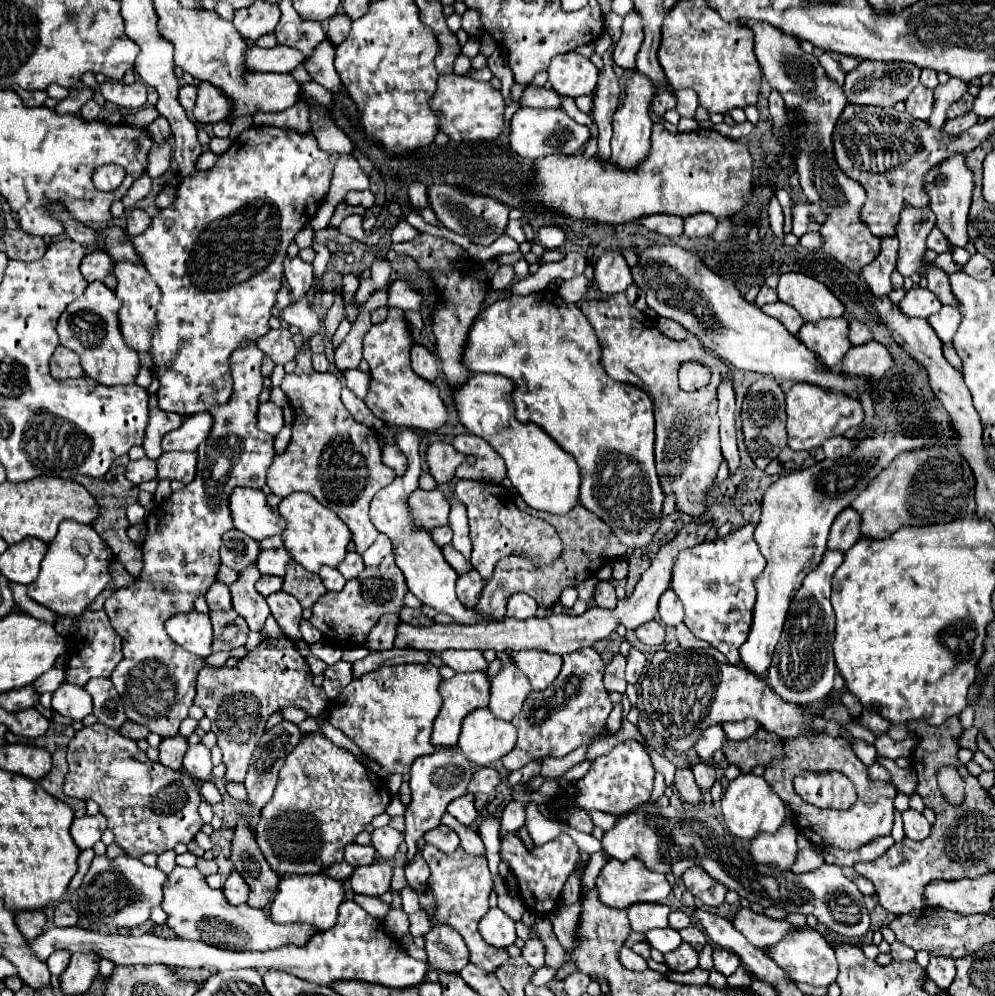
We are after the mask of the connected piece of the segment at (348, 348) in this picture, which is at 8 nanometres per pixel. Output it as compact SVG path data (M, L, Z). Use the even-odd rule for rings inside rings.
M363 310L357 318L357 322L351 326L351 332L347 334L345 342L335 350L335 366L337 370L343 374L345 370L357 368L361 362L361 342L367 334L367 330L371 328L371 312Z

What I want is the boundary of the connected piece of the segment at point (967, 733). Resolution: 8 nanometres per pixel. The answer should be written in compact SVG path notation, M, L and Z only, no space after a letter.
M972 727L964 731L964 733L959 737L957 743L961 748L968 748L973 752L977 751L976 739L979 730L976 727Z

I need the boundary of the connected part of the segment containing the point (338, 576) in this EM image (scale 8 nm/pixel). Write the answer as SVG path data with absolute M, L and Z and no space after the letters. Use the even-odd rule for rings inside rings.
M329 566L321 568L319 578L323 580L323 584L325 584L327 590L341 590L345 586L345 582L347 582L337 568L329 568Z

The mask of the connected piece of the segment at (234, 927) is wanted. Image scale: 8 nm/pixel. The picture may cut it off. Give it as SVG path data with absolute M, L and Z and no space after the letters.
M175 866L169 872L167 888L163 888L163 904L161 908L169 916L169 928L175 930L179 938L185 940L203 940L211 946L223 950L273 950L287 944L303 946L311 936L315 936L315 928L309 924L275 924L271 916L263 910L255 910L247 904L233 906L225 900L221 890L213 890L207 886L205 876L197 868L181 868Z

